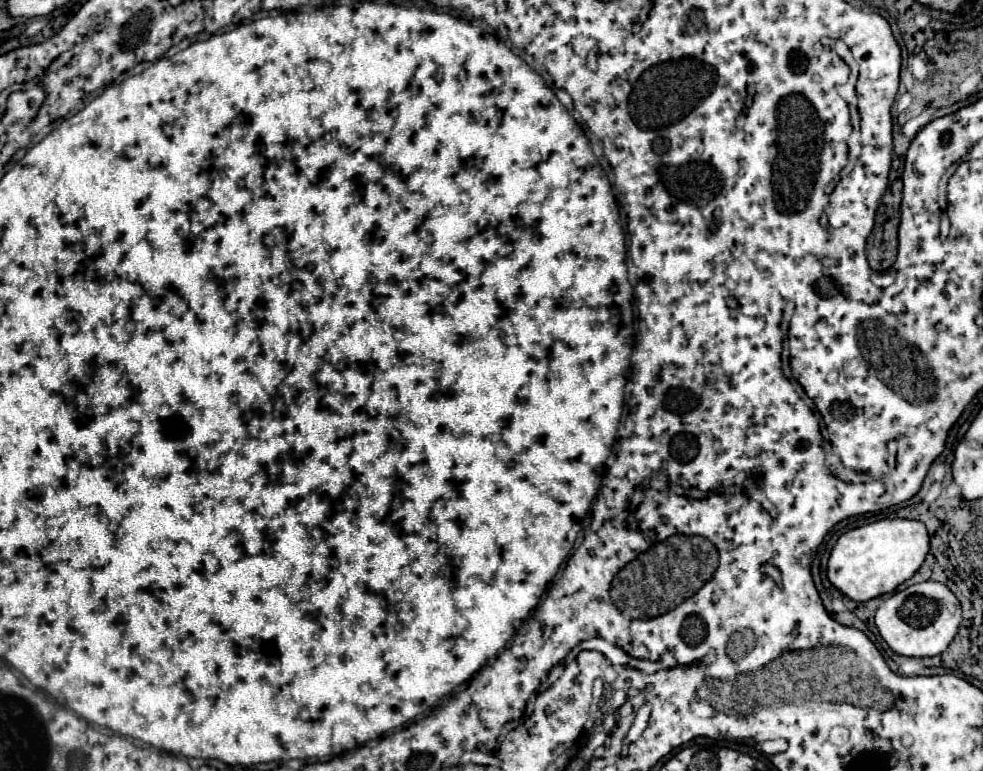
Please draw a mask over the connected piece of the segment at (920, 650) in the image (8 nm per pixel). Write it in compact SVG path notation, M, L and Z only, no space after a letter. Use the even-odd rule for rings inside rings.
M936 581L916 583L912 587L896 591L876 609L876 627L882 639L894 653L906 657L940 655L958 633L960 621L962 611L958 599L946 585Z

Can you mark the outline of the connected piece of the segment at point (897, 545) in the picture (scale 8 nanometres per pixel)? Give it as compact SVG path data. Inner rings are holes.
M880 519L840 535L828 559L828 579L848 599L868 601L892 593L900 583L908 581L922 565L928 549L930 541L924 523L910 519Z

